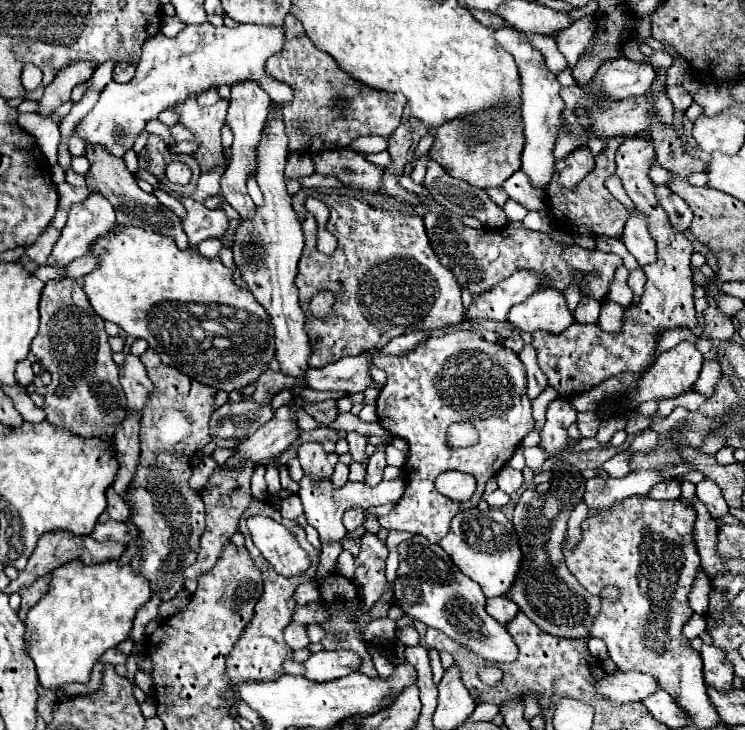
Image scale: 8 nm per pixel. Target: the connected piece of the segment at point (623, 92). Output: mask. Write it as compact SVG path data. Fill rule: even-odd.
M621 57L603 63L591 81L599 83L599 91L603 91L603 95L611 95L611 99L629 99L645 95L653 79L655 69L651 65L641 65Z

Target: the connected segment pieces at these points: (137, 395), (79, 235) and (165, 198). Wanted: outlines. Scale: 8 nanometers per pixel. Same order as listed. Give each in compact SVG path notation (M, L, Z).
M127 353L125 355L125 363L119 367L119 379L127 397L127 407L135 409L137 413L141 413L143 405L147 403L153 385L147 377L147 371L143 367L143 363L139 361L139 357Z
M89 195L87 201L75 203L69 209L67 223L53 249L59 267L67 267L77 257L83 257L99 235L105 235L115 223L115 211L103 195Z
M154 189L153 194L159 199L162 205L165 205L165 207L174 212L178 217L183 218L185 216L185 208L176 198L162 189Z

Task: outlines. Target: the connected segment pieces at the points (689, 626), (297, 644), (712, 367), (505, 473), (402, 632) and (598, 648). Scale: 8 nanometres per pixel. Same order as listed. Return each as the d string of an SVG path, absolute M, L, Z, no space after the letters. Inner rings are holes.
M693 615L687 623L685 623L685 627L683 627L683 635L687 637L687 639L695 639L699 633L703 633L705 631L705 617L703 615Z
M291 621L291 623L285 627L285 641L287 641L287 645L289 645L293 651L303 649L303 647L309 645L309 637L307 637L305 629L307 629L307 625L301 625L301 623L295 623L295 621Z
M705 361L703 369L699 373L699 379L695 383L695 391L709 397L719 379L721 379L721 365L717 361Z
M503 467L503 471L499 471L499 475L495 477L497 479L497 483L499 483L499 489L501 491L505 491L507 495L511 495L511 493L515 493L521 485L523 485L523 475L521 475L521 471L515 471L513 467Z
M408 626L396 631L396 637L406 646L419 644L419 634L414 626Z
M591 637L591 639L587 641L587 645L589 645L589 651L591 651L593 657L597 657L597 659L601 659L601 661L607 659L607 649L605 649L605 643L603 643L601 639Z

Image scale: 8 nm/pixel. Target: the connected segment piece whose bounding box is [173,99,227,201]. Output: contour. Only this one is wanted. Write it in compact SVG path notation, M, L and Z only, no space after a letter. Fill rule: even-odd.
M187 99L187 101L179 103L179 107L173 107L173 111L179 113L181 123L183 123L187 129L191 129L191 131L195 133L195 141L201 143L199 151L197 151L193 157L199 161L203 173L201 173L201 177L199 177L199 181L197 181L197 187L195 187L195 193L191 195L191 199L195 199L195 201L205 201L205 199L209 199L209 197L215 197L217 193L221 193L219 181L221 181L223 171L225 171L225 167L227 167L227 159L225 159L225 155L223 155L223 145L221 145L221 137L219 137L219 129L225 125L227 101L217 101L217 103L211 105L211 107L199 107L195 99L191 99L191 101Z

